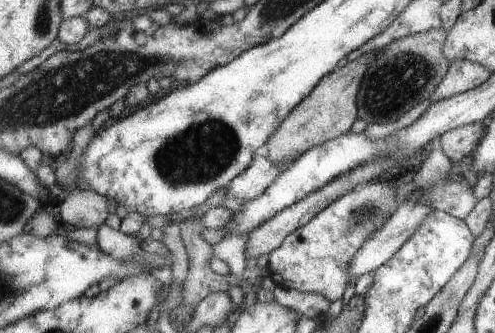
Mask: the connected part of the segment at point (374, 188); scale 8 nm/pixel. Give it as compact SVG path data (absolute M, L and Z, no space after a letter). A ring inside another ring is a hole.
M376 181L344 194L312 221L288 234L284 243L269 254L268 275L276 285L302 293L318 293L329 302L342 299L356 253L360 253L364 243L390 221L399 207L396 187Z

